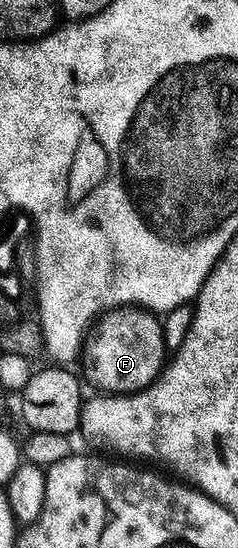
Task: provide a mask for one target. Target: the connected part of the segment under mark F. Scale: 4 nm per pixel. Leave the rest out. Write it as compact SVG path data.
M99 321L93 334L85 347L84 358L86 354L86 362L91 370L90 378L102 389L99 391L110 396L141 394L162 374L168 351L162 338L161 321L142 322L142 326L122 326L122 330Z

